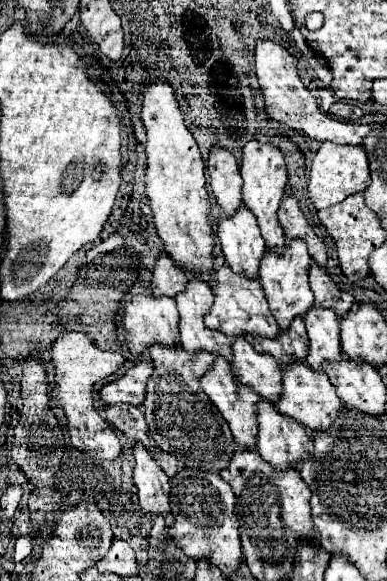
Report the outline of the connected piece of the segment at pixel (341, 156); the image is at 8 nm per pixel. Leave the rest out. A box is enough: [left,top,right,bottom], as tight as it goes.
[308,143,370,209]

